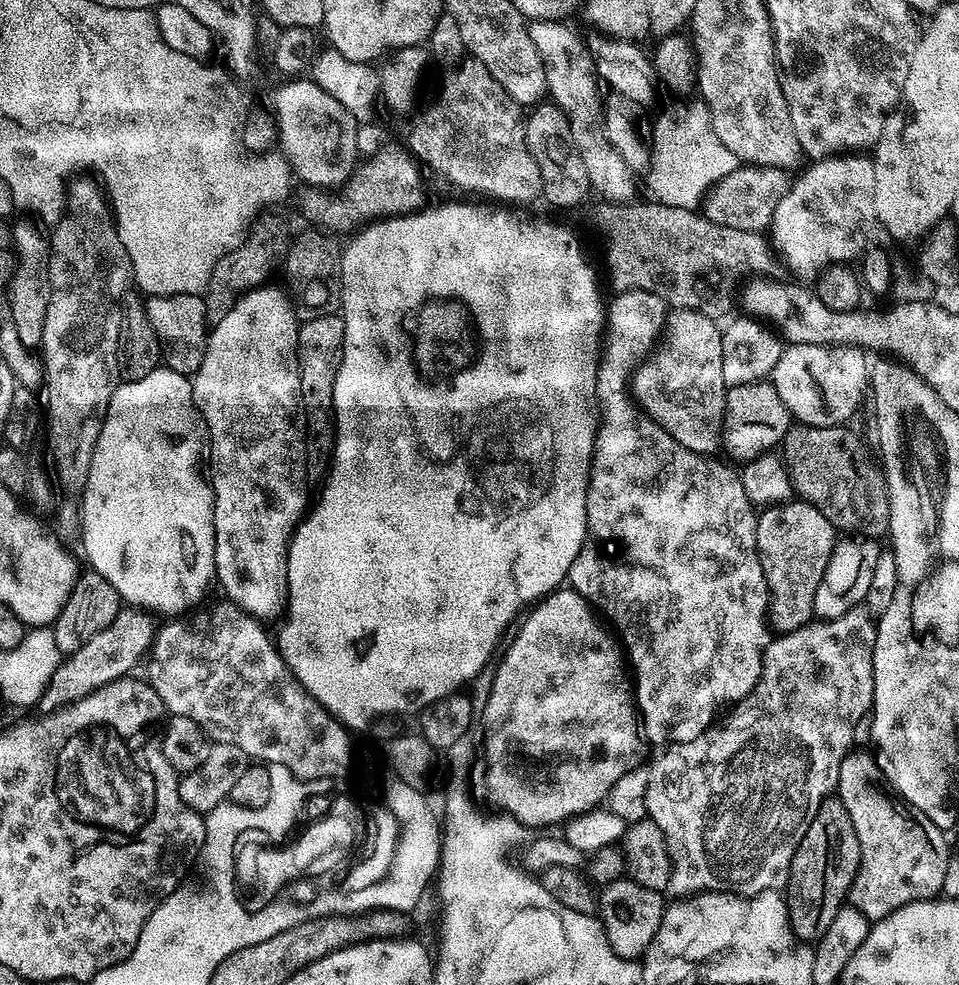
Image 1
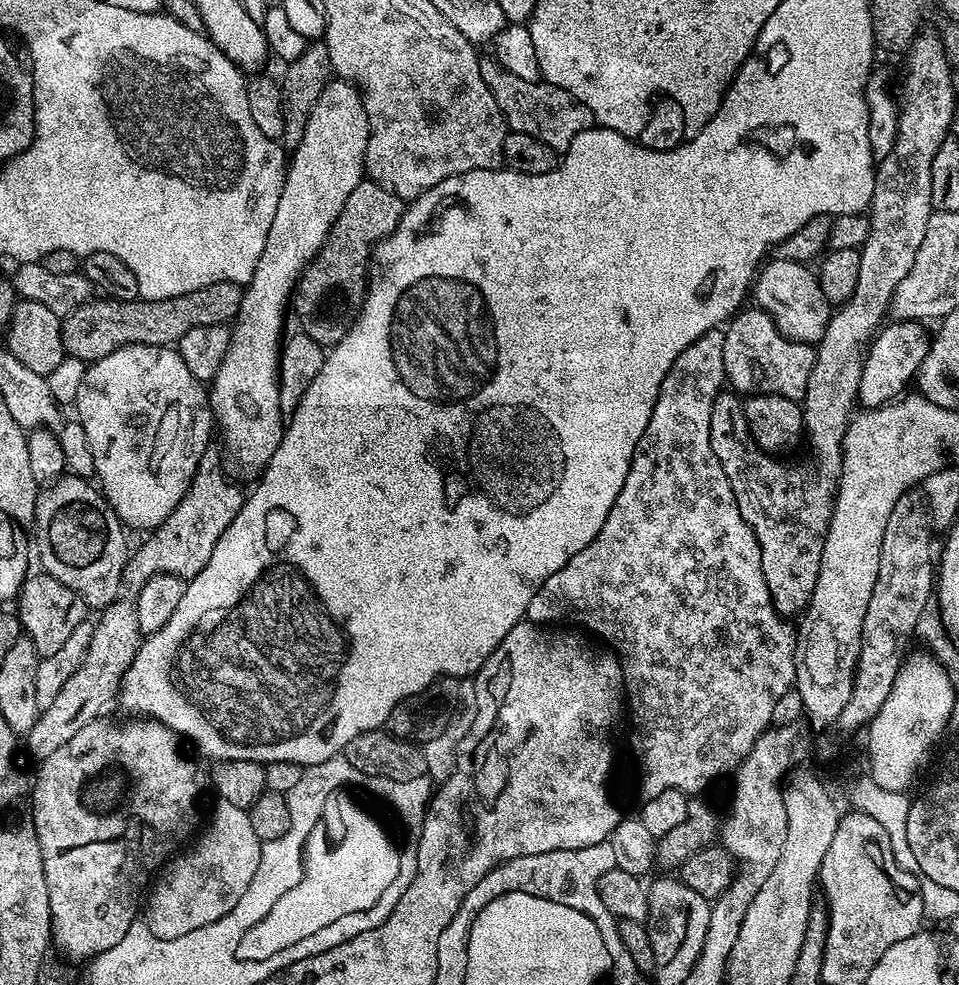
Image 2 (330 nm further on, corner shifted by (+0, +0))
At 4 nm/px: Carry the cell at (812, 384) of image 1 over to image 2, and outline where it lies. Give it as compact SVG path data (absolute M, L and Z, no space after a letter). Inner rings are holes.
M897 320L877 331L864 353L862 378L858 386L858 400L865 409L875 410L893 403L905 391L903 388L917 379L930 343L929 333L920 328L923 327L915 320Z

